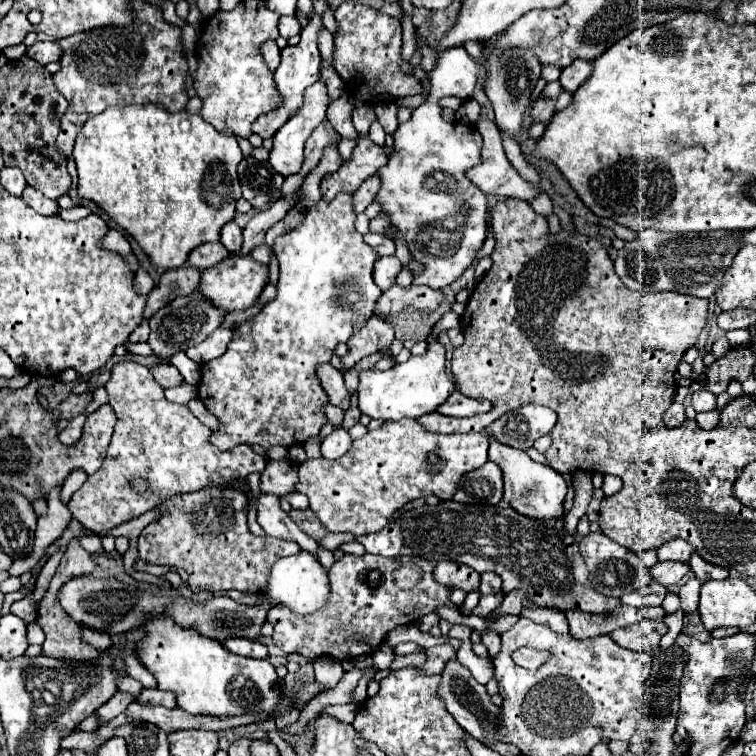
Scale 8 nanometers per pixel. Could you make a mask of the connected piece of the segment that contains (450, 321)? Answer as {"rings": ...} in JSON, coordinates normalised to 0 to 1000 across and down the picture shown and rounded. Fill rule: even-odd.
{"rings":[[[595,411],[586,417],[585,422],[582,422],[577,429],[577,433],[571,435],[571,446],[579,446],[579,440],[585,437],[590,437],[593,433],[603,434],[608,433],[608,418],[606,418],[602,413]]]}

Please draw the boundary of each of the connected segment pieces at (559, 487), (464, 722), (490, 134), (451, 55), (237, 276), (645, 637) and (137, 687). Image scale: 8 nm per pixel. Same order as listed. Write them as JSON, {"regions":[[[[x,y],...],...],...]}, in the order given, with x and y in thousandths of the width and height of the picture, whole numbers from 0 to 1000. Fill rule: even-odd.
{"regions":[[[[648,579],[648,608],[656,611],[667,624],[667,661],[675,667],[675,672],[706,688],[728,688],[746,683],[743,664],[751,651],[751,640],[735,622],[706,611],[696,598],[667,590],[653,579]]],[[[603,870],[601,876],[593,876],[590,884],[585,886],[585,899],[582,899],[582,910],[579,910],[579,921],[587,926],[590,939],[601,947],[601,952],[630,979],[640,981],[640,984],[651,984],[653,979],[653,963],[659,960],[661,952],[661,937],[651,931],[648,921],[643,918],[643,910],[638,905],[632,905],[622,886],[616,881],[611,881]]],[[[635,159],[635,177],[640,183],[638,214],[616,225],[622,241],[640,257],[688,262],[701,267],[714,251],[688,235],[688,230],[672,214],[661,185],[661,172],[648,159]]],[[[593,63],[582,69],[574,93],[566,95],[571,108],[569,124],[574,132],[582,132],[585,127],[606,127],[611,132],[622,132],[627,114],[632,111],[632,95],[632,87],[614,63]]],[[[304,339],[299,344],[294,344],[291,349],[286,349],[283,354],[267,360],[262,386],[270,394],[278,394],[278,399],[283,399],[283,405],[288,405],[291,410],[312,413],[312,410],[331,407],[341,397],[341,389],[347,386],[352,373],[354,373],[354,354],[352,352],[341,349],[331,339]]],[[[847,820],[836,828],[825,828],[807,836],[807,844],[823,857],[868,868],[873,862],[873,844],[881,836],[884,828],[878,825],[878,820]]],[[[172,894],[161,897],[161,902],[156,902],[156,915],[169,915],[177,918],[177,923],[183,923],[183,918],[188,915],[188,905],[183,899],[175,899]]]]}

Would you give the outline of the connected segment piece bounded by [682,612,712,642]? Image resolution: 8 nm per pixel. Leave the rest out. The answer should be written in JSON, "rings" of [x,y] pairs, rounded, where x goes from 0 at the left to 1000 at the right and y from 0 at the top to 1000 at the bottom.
{"rings":[[[907,810],[905,812],[905,828],[902,828],[902,839],[913,839],[915,844],[926,847],[926,849],[937,849],[942,844],[939,836],[931,833],[926,817],[923,817],[923,810]]]}

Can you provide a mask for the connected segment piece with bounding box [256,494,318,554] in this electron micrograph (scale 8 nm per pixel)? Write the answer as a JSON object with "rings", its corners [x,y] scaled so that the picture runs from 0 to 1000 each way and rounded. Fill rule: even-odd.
{"rings":[[[344,653],[341,656],[341,669],[339,669],[339,683],[341,693],[354,709],[362,712],[376,712],[376,714],[389,714],[397,720],[399,728],[418,733],[421,717],[402,706],[386,688],[384,683],[370,672],[370,659],[360,653]]]}

